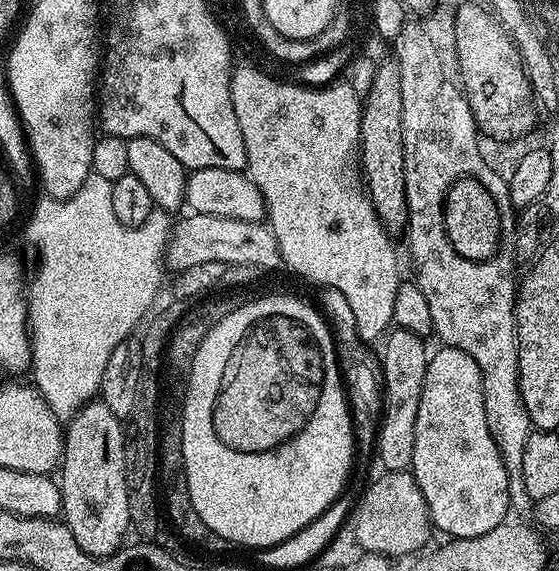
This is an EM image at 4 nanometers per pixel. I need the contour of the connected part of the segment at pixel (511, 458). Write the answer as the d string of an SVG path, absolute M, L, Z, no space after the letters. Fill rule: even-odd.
M408 22L403 25L401 34L395 41L393 41L394 59L399 62L399 69L401 70L401 122L403 123L403 149L405 150L405 198L407 199L407 227L405 229L405 237L407 236L407 248L411 251L411 260L415 263L415 276L413 276L414 283L418 284L421 294L425 294L425 302L429 302L429 314L433 314L433 332L437 337L440 336L442 343L449 348L456 348L465 354L469 354L469 358L473 358L473 362L477 362L477 366L481 370L481 378L483 379L483 393L485 394L485 422L489 422L489 434L493 434L493 442L497 442L497 450L501 454L501 462L507 471L509 478L509 498L511 499L510 511L527 512L530 513L533 508L533 501L529 490L525 490L525 478L521 478L521 462L525 458L525 442L529 442L531 433L533 431L531 426L531 419L523 405L523 399L519 393L519 343L515 337L515 297L517 295L517 276L514 276L515 264L517 265L517 257L515 254L515 239L511 237L515 233L515 226L517 223L517 212L513 207L511 199L509 198L509 190L507 189L507 180L497 178L496 173L484 162L481 158L481 153L478 149L478 138L481 135L478 128L475 126L475 119L473 118L473 110L469 106L467 97L463 95L460 85L447 77L447 68L443 65L443 56L439 53L439 44L422 28L419 24ZM463 176L472 176L477 178L481 183L485 183L487 188L490 188L492 195L496 200L499 200L500 211L502 212L504 231L509 235L504 241L505 250L497 250L497 254L491 257L489 262L483 261L470 261L465 258L457 250L453 250L453 244L449 242L449 238L445 234L445 226L443 225L443 206L447 199L447 191L453 186L458 179Z

